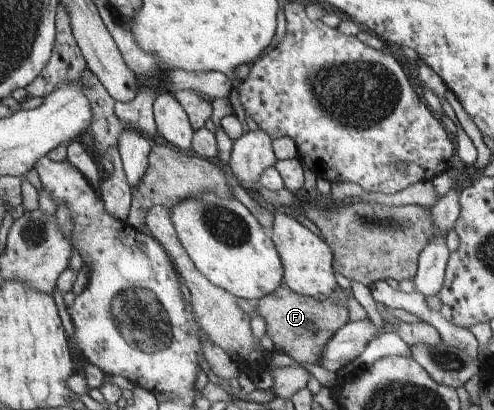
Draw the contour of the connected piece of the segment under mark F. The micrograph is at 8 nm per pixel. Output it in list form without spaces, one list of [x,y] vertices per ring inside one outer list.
[[[281,282],[275,291],[257,300],[253,315],[259,315],[265,320],[266,334],[271,337],[275,351],[285,353],[303,365],[320,364],[327,342],[349,320],[348,309],[342,303],[333,298],[301,296],[285,282]]]

